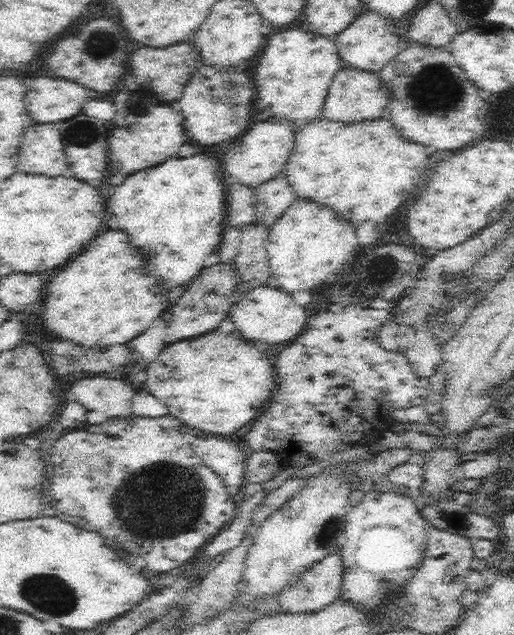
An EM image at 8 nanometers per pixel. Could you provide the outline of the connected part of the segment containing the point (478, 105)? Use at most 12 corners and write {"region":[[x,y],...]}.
{"region":[[406,39],[379,72],[413,141],[481,137],[487,103],[447,46]]}

